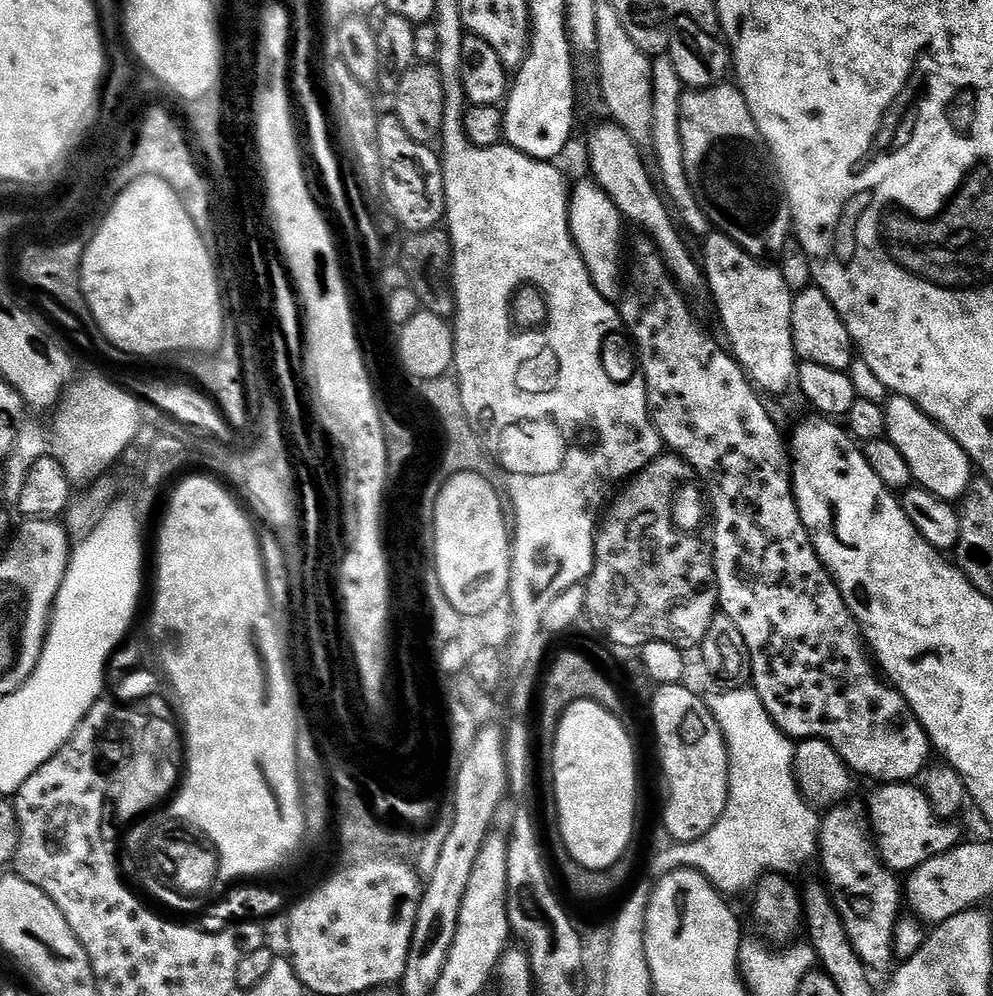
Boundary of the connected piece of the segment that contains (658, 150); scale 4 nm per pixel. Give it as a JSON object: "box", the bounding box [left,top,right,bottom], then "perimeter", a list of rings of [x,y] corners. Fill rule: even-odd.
{"box":[652,58,710,233],"perimeter":[[[661,58],[660,61],[659,61],[659,59],[657,59],[655,61],[655,63],[653,63],[653,82],[655,84],[655,96],[653,98],[653,134],[652,134],[652,136],[653,136],[653,141],[656,144],[654,162],[656,162],[657,166],[660,167],[660,180],[662,183],[664,183],[664,188],[665,188],[665,189],[663,188],[663,191],[666,193],[667,199],[669,201],[671,201],[671,203],[674,205],[674,208],[675,208],[674,203],[676,203],[677,209],[675,208],[675,211],[678,213],[678,216],[679,216],[678,211],[680,211],[680,216],[682,219],[684,219],[685,225],[683,224],[683,227],[685,229],[687,229],[686,227],[688,227],[689,230],[692,232],[704,232],[705,231],[704,233],[707,233],[709,231],[709,228],[710,228],[710,225],[708,223],[708,219],[706,219],[706,217],[704,217],[704,212],[700,208],[700,203],[698,203],[698,201],[696,201],[696,194],[695,194],[695,192],[692,191],[692,187],[690,186],[690,182],[686,178],[686,170],[684,169],[684,155],[682,154],[682,138],[680,137],[680,98],[682,95],[682,88],[681,88],[680,79],[678,78],[678,74],[674,70],[674,66],[672,65],[671,60],[669,60],[667,58]]]}

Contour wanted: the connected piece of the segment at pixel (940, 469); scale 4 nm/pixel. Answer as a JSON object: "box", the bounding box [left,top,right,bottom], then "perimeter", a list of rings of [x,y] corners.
{"box":[884,395,974,502],"perimeter":[[[893,395],[887,401],[884,416],[886,438],[898,446],[898,454],[906,458],[906,466],[910,466],[913,481],[938,498],[949,502],[959,501],[974,479],[972,459],[966,450],[962,450],[960,443],[905,396]]]}

